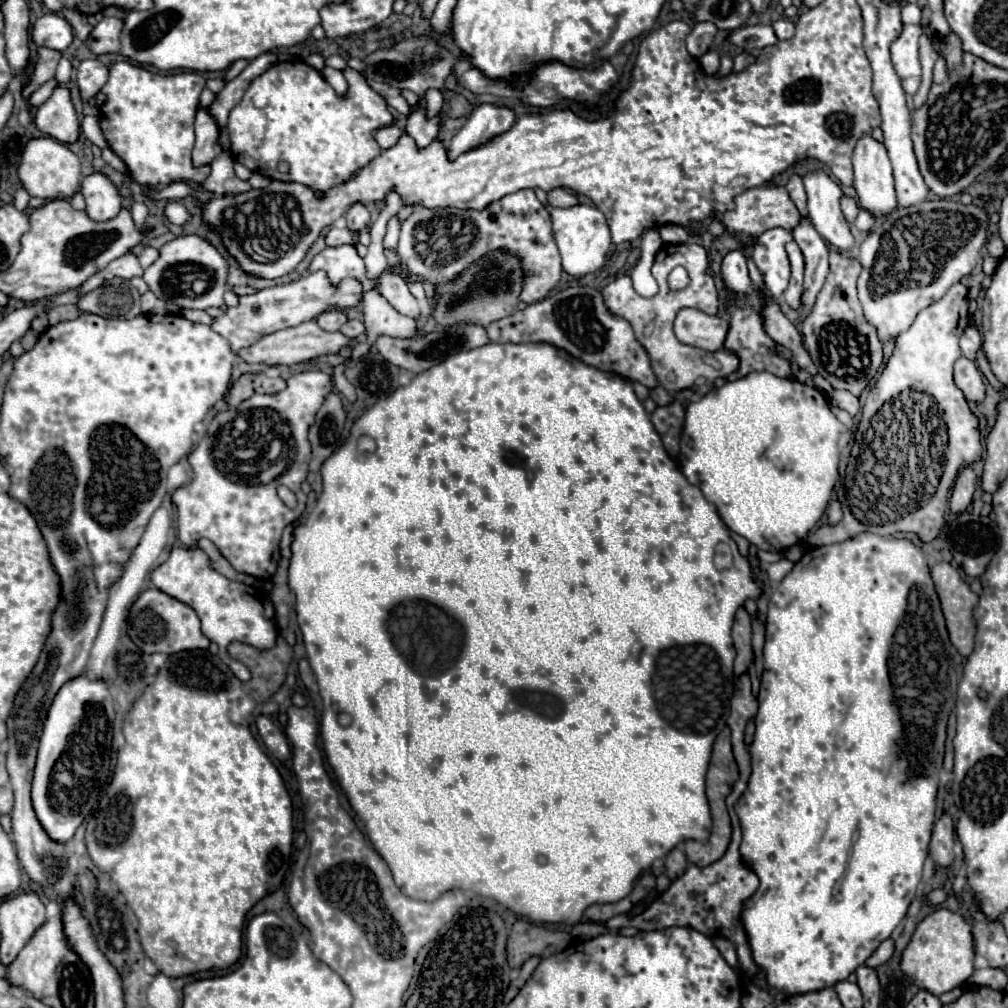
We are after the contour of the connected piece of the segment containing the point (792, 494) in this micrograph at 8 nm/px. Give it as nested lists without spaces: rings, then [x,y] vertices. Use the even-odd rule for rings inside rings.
[[[750,372],[744,378],[726,382],[688,406],[678,466],[688,482],[696,484],[704,498],[718,508],[718,514],[730,530],[744,536],[760,550],[782,552],[804,540],[824,516],[838,480],[838,438],[844,430],[846,426],[832,414],[820,390],[796,378]]]

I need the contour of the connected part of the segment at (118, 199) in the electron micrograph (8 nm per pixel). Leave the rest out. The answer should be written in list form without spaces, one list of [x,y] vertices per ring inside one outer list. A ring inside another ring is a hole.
[[[92,172],[82,180],[80,192],[86,198],[86,214],[92,220],[104,222],[114,218],[122,208],[122,196],[112,180],[102,172]]]

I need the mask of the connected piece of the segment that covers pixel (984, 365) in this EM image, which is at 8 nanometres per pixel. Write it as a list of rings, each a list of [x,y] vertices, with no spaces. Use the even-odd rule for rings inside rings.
[[[981,348],[977,352],[976,362],[977,362],[980,370],[982,371],[982,373],[985,375],[985,377],[989,381],[989,383],[992,386],[994,386],[994,388],[996,388],[996,390],[1000,390],[1000,388],[1002,388],[1002,384],[996,379],[994,374],[992,374],[990,365]]]

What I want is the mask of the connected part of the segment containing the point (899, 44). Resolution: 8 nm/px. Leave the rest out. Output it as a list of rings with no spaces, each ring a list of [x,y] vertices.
[[[904,24],[900,36],[890,46],[890,58],[896,74],[902,80],[902,88],[906,94],[916,94],[922,80],[920,46],[918,46],[920,34],[922,34],[920,26]]]

